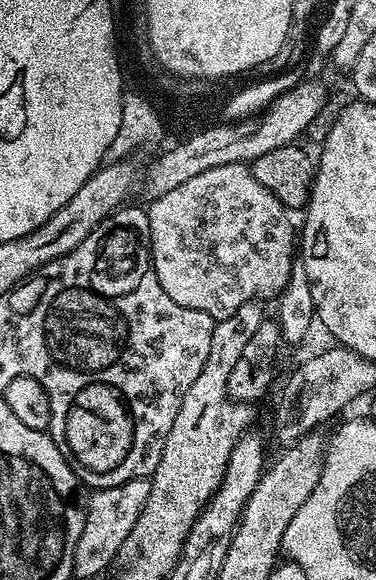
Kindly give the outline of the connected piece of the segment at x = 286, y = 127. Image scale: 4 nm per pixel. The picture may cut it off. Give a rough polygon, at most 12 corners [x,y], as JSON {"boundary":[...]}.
{"boundary":[[312,75],[260,113],[227,121],[227,164],[295,143],[327,105]]}

